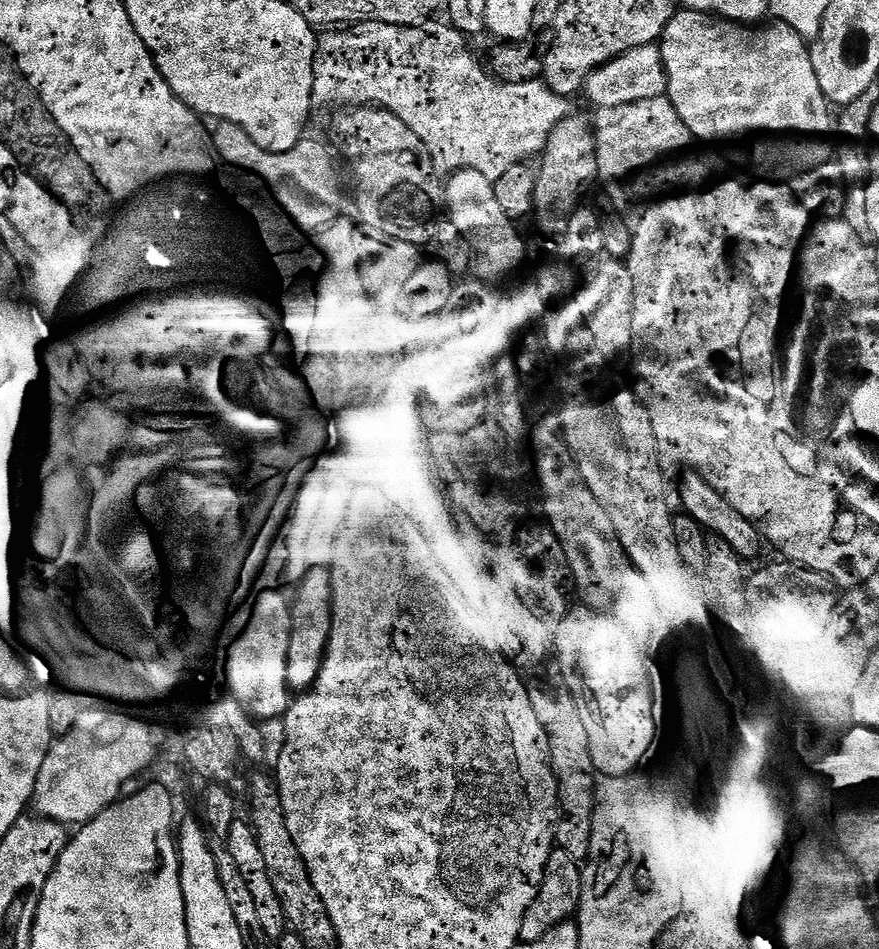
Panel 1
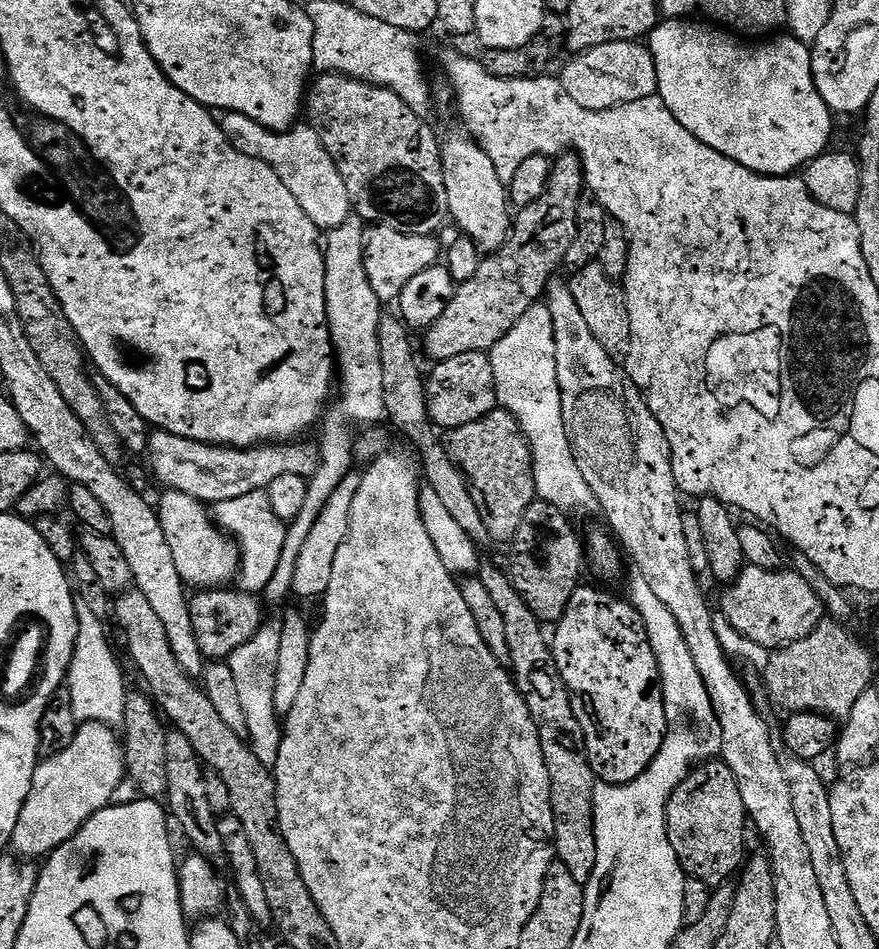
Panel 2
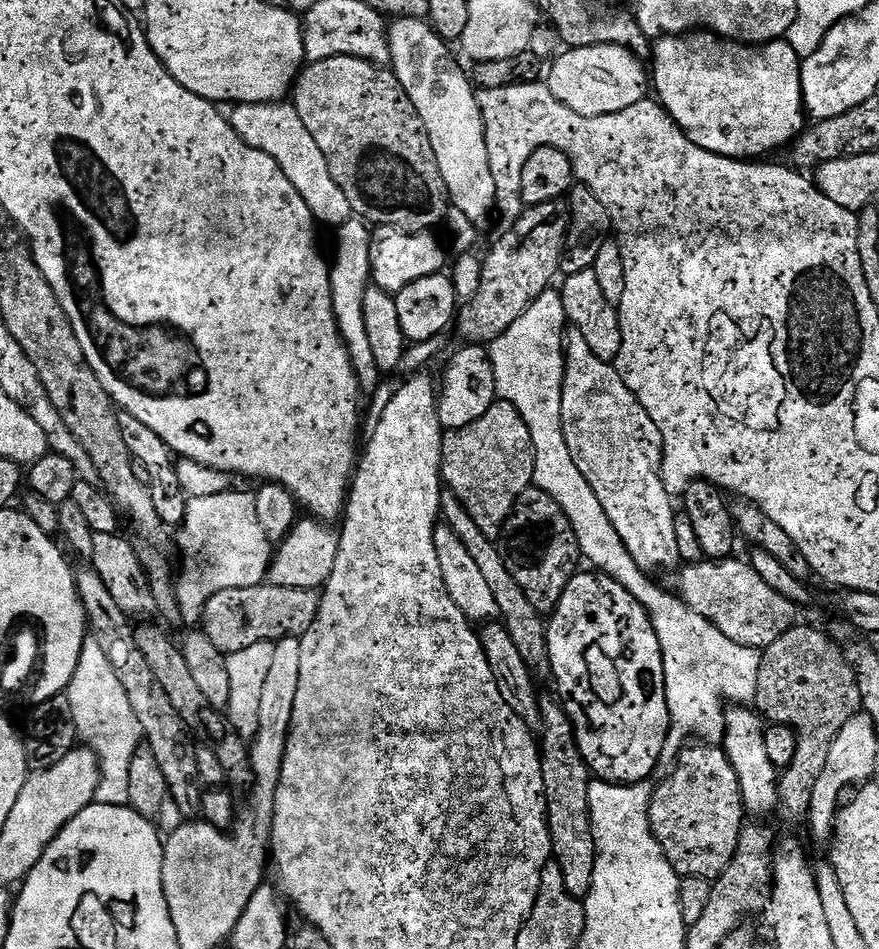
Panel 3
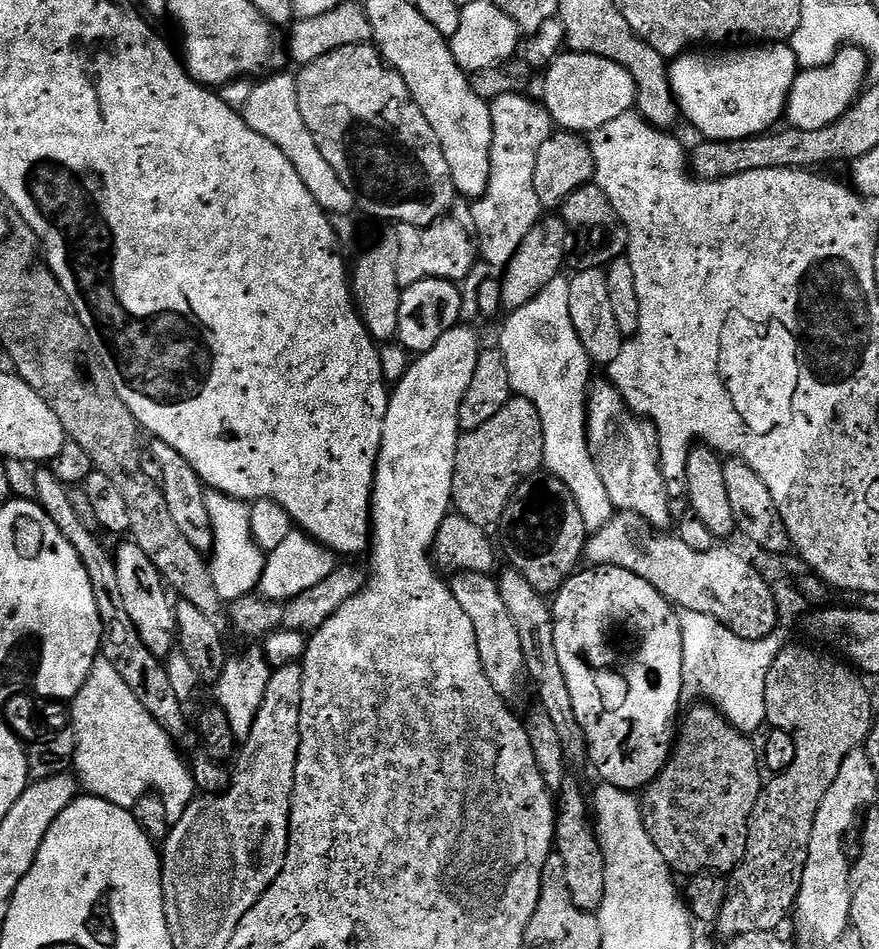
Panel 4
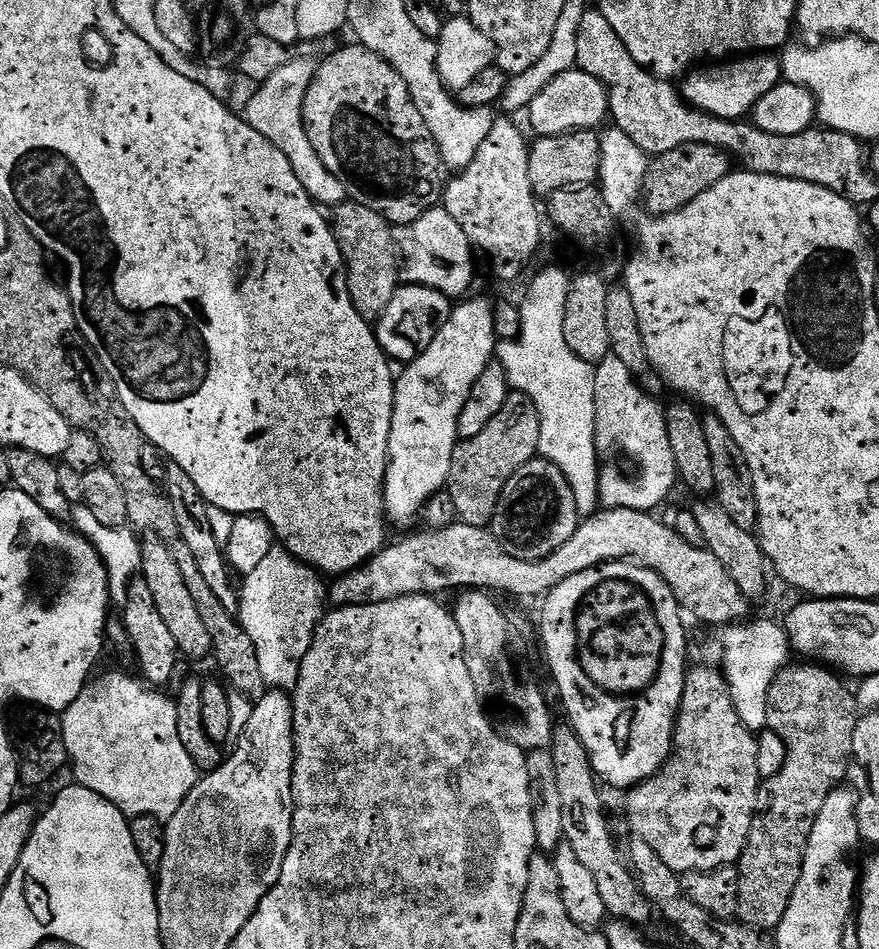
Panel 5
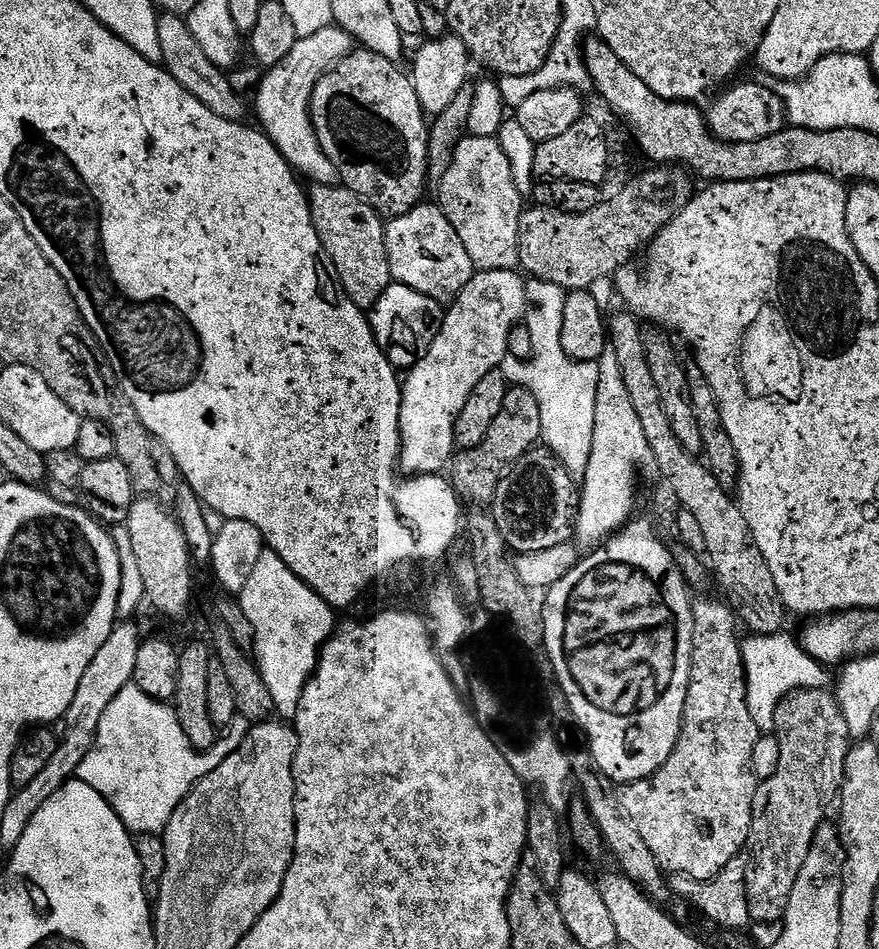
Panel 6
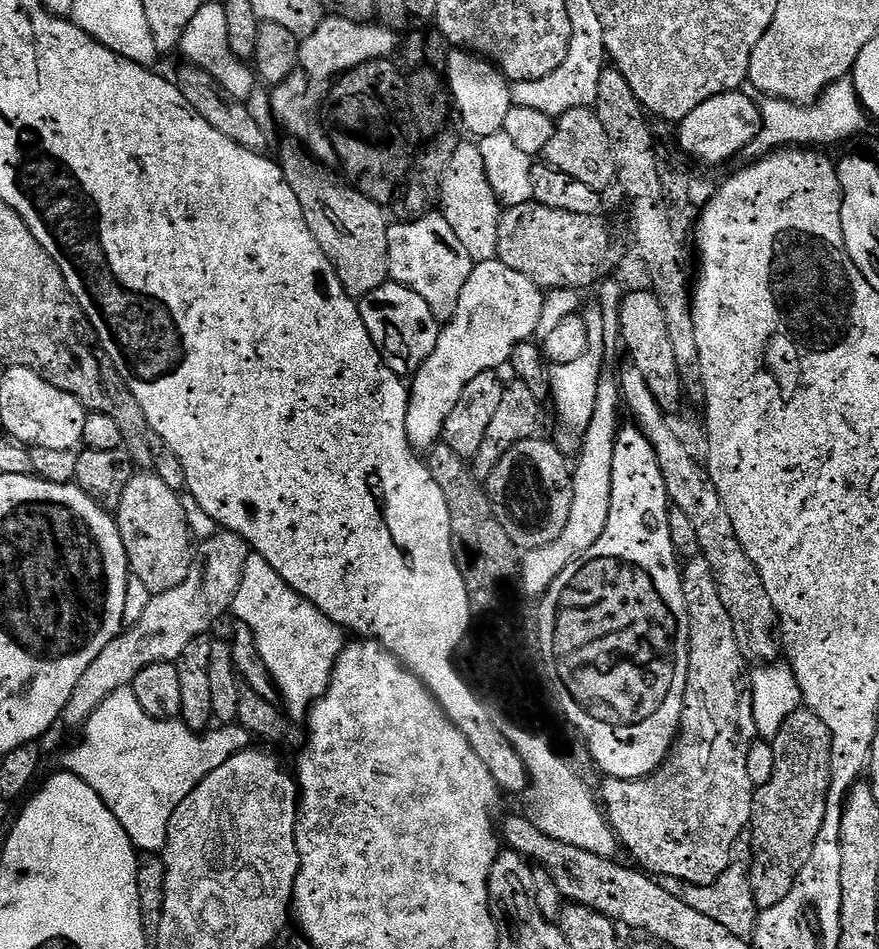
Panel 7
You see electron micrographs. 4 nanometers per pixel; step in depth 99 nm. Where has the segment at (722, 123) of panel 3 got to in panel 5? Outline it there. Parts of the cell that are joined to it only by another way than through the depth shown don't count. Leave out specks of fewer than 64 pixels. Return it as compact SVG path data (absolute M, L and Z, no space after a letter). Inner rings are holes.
M748 54L743 58L732 58L727 62L716 62L711 66L700 66L687 73L682 84L682 95L699 112L717 116L723 120L743 121L744 116L755 109L756 103L775 84L781 83L782 64L772 54Z

